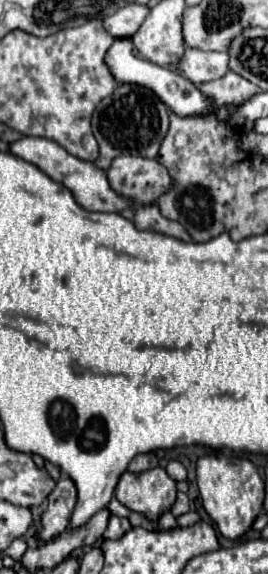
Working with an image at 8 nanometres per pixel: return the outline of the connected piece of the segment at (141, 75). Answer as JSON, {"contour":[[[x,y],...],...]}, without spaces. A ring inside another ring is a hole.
{"contour":[[[116,39],[114,45],[108,49],[106,63],[108,63],[114,79],[118,79],[120,83],[136,83],[136,85],[152,89],[178,115],[202,115],[210,109],[210,101],[204,99],[202,93],[188,79],[182,79],[182,75],[174,75],[174,71],[170,71],[168,67],[160,67],[142,57],[134,57],[132,49],[134,47],[132,47],[130,39]]]}

